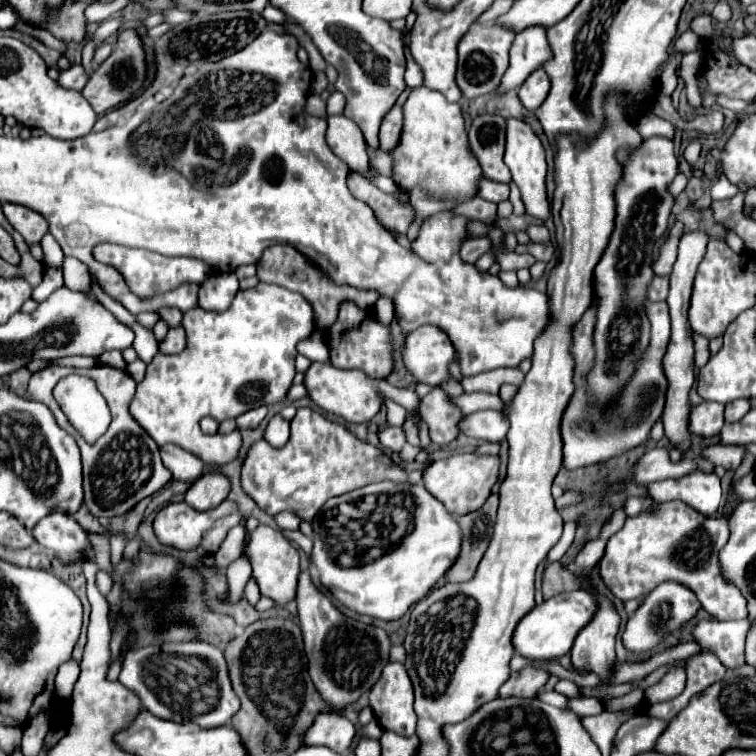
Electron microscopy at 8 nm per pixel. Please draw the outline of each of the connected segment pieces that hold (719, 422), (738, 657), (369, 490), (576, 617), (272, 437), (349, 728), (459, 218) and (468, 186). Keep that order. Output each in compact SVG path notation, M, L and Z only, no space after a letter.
M703 401L697 407L693 407L691 417L689 417L689 429L693 435L703 435L703 437L711 437L717 435L723 427L723 409L725 405L721 403L709 403Z
M699 621L693 629L695 641L715 653L723 665L735 669L745 663L745 637L751 623L743 621Z
M391 481L371 483L357 491L351 491L333 497L325 503L321 513L313 519L313 553L311 563L321 571L321 583L331 591L335 600L361 615L369 615L375 619L401 619L413 603L423 599L433 585L445 577L445 573L455 565L457 553L461 551L461 527L453 513L445 509L441 501L437 501L421 483L413 485L413 497L417 497L417 513L413 513L413 533L393 545L385 557L377 557L377 561L369 561L357 565L353 569L345 569L337 565L337 559L331 555L329 537L333 537L333 525L339 521L341 513L337 513L337 505L349 505L361 501L365 495L381 495L397 493L397 484Z
M575 589L571 593L561 593L533 607L527 617L517 625L517 633L513 635L513 645L519 655L529 659L559 659L567 655L575 643L579 631L591 623L597 613L597 595L585 589Z
M281 415L271 417L269 427L265 431L265 439L273 445L273 447L283 447L289 439L289 421L285 421Z
M317 715L315 725L309 727L309 733L305 735L307 745L325 745L333 749L335 753L345 755L357 729L347 717L337 715Z
M453 211L431 215L427 221L423 221L417 241L413 241L415 253L427 263L449 261L469 239L469 221L471 219L463 215L453 215Z
M417 87L411 91L407 103L403 105L403 113L405 125L401 143L391 152L394 158L394 182L397 186L411 191L415 185L421 185L435 199L455 199L461 203L473 199L482 171L479 161L471 153L459 105L447 101L437 91Z

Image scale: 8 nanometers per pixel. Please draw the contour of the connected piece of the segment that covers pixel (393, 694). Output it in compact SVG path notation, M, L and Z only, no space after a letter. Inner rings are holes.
M389 663L371 689L371 709L385 731L411 737L417 715L413 711L413 685L403 663Z

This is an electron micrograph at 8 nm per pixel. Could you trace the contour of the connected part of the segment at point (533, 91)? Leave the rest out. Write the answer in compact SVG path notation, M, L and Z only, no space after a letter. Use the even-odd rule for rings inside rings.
M537 69L537 73L531 73L525 85L519 87L519 99L529 111L535 111L545 101L549 87L551 85L549 85L547 73L543 69Z

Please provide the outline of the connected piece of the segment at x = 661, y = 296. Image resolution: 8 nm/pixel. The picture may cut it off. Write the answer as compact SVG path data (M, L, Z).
M655 276L648 287L648 298L653 302L666 301L669 291L669 277Z

